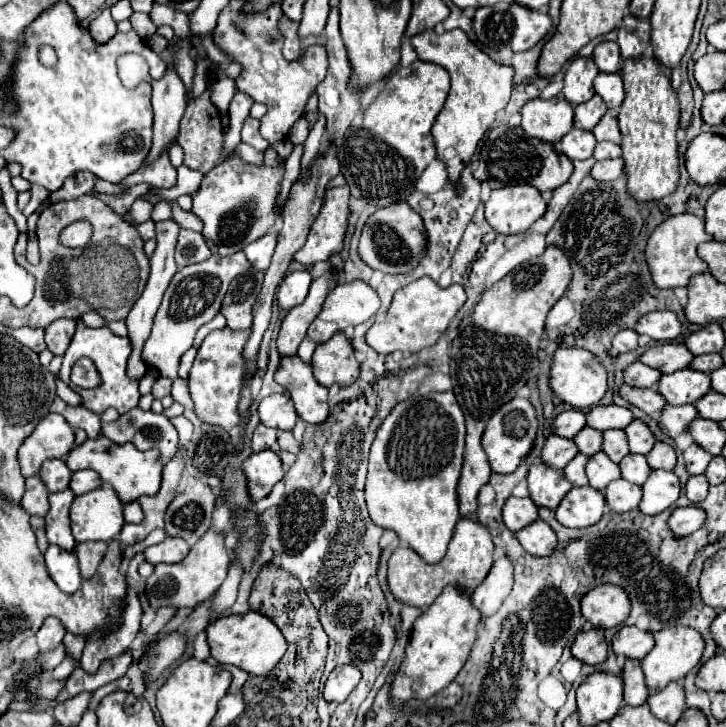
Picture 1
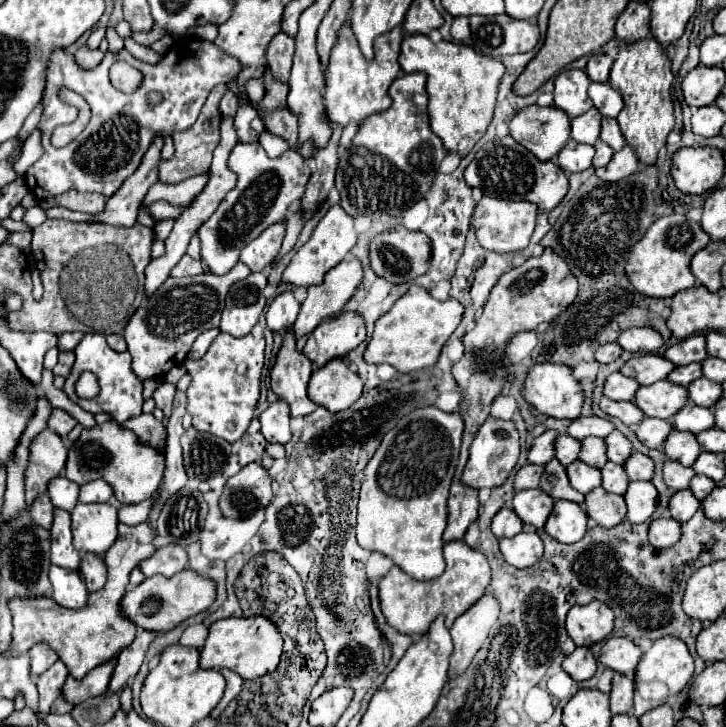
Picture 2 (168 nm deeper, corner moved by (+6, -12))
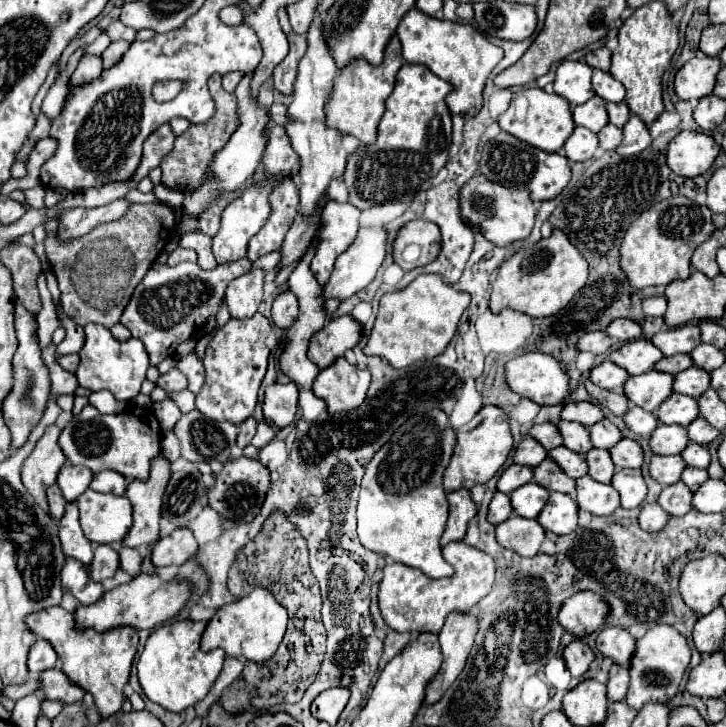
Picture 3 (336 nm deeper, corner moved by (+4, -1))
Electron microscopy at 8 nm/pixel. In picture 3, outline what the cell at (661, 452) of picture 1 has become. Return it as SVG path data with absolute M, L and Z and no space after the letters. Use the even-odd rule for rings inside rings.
M622 439L618 445L614 445L610 449L610 455L618 469L624 469L624 467L634 469L634 467L642 467L642 463L644 463L642 447L634 439Z

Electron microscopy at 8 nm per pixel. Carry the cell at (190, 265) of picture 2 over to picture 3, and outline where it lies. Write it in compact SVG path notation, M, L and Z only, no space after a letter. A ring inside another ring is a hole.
M176 247L172 253L170 253L170 257L168 257L168 265L178 265L178 263L182 263L182 261L196 261L196 253L194 251L190 251L190 249L182 249L182 247Z

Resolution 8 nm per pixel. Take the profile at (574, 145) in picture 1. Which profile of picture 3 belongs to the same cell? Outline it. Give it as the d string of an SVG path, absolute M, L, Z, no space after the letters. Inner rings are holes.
M576 127L568 137L568 141L564 143L564 153L570 161L588 161L592 159L596 147L598 147L598 137L584 127Z

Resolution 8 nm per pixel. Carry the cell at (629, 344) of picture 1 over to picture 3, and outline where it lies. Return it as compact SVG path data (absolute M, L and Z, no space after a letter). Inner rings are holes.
M596 331L596 333L584 335L580 339L580 345L578 345L580 351L590 351L590 353L596 353L596 355L606 353L610 347L612 347L612 339L604 331Z

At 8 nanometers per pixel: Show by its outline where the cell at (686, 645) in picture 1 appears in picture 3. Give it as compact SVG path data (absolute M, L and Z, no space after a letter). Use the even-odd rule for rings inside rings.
M654 625L642 639L636 641L636 651L630 663L630 689L626 695L626 703L632 709L642 709L646 703L668 703L688 669L690 663L690 647L686 639L670 625Z

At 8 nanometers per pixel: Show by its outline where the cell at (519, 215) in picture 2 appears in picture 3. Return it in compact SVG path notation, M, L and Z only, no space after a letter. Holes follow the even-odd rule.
M482 175L472 177L460 191L460 209L464 213L464 219L498 247L524 241L534 227L534 215L536 215L528 189L508 189L502 187L500 183L488 181Z

